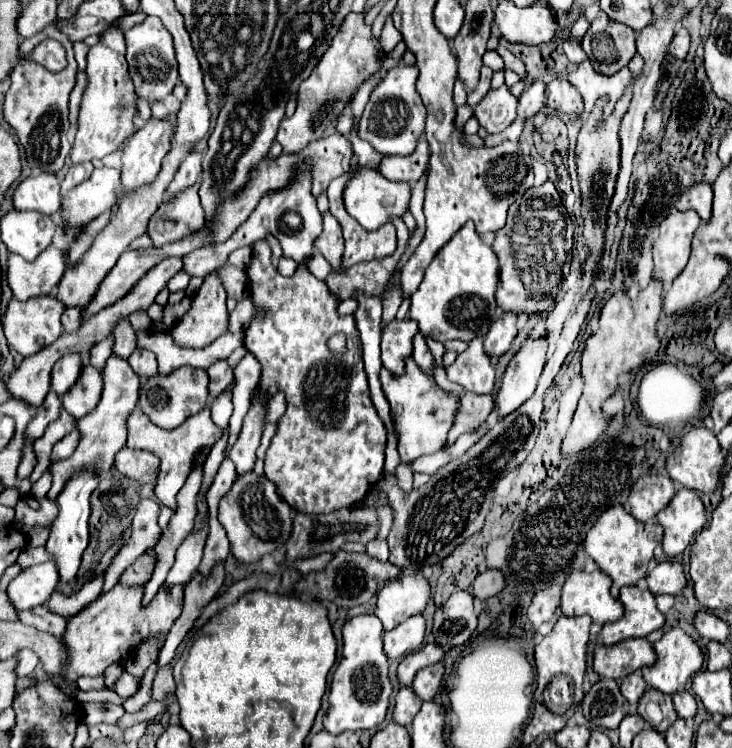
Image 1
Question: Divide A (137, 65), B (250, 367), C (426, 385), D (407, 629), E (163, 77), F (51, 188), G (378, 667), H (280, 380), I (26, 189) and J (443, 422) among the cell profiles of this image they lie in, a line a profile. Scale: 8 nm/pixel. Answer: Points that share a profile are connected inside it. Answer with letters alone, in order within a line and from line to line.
A E
B
C J
D
F I
G
H

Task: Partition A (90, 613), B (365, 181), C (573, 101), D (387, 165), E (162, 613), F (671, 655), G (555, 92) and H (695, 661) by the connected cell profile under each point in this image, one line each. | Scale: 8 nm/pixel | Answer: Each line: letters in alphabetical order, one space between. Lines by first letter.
A E
B
C G
D
F H

